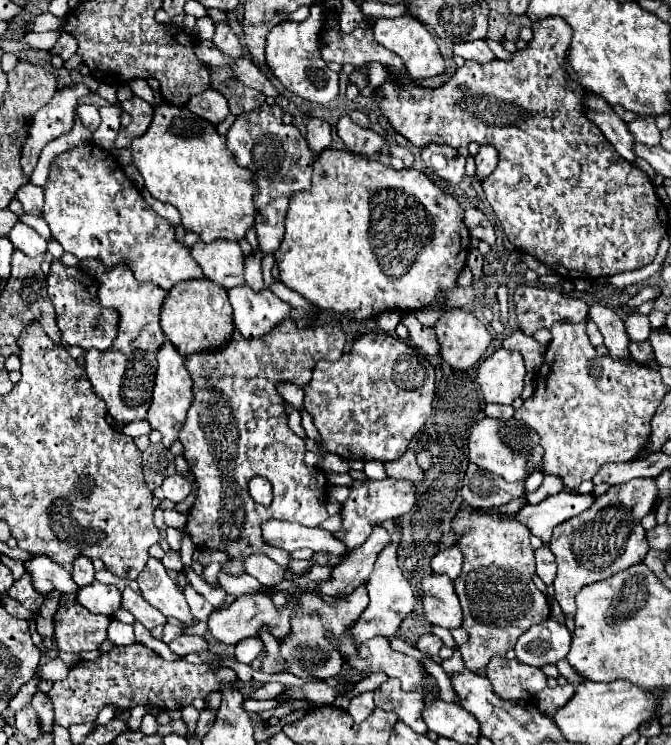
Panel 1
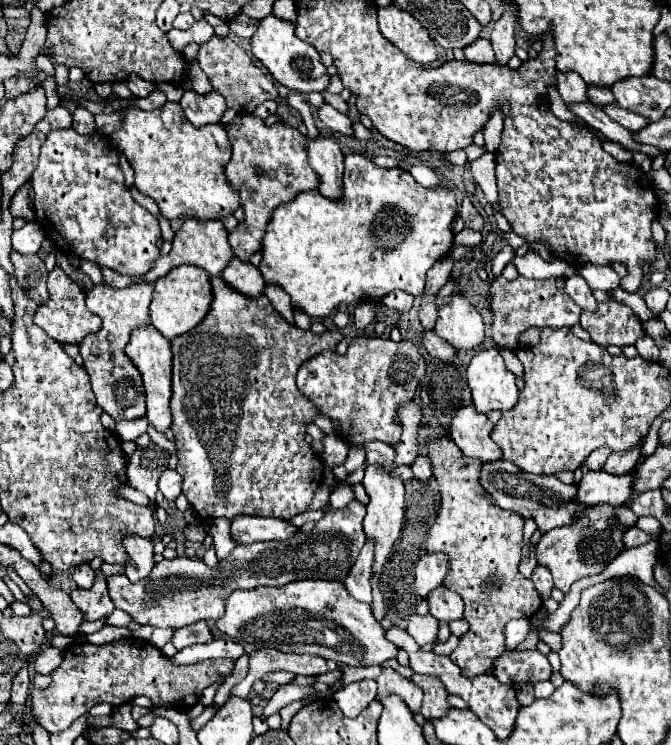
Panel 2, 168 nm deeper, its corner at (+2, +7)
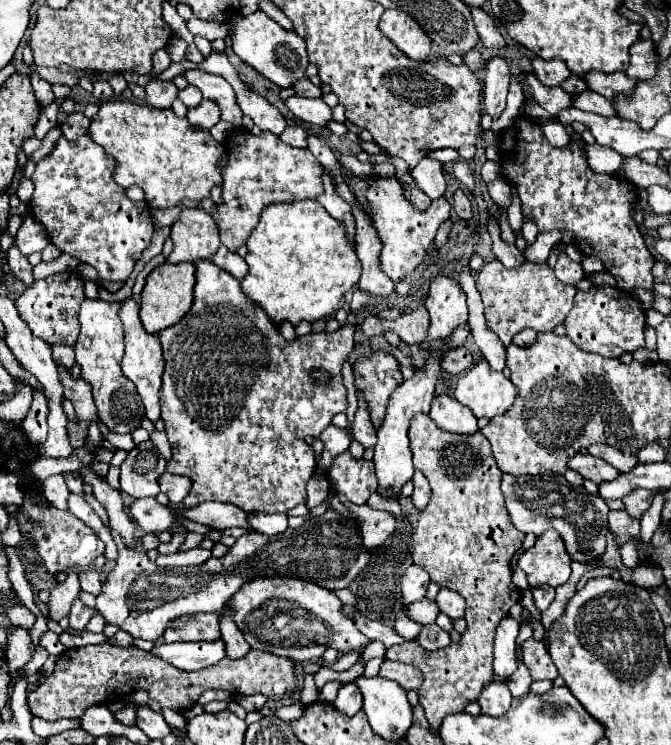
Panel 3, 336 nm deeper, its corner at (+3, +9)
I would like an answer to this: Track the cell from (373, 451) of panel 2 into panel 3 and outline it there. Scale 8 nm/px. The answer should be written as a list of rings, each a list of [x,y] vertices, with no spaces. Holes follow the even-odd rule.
[[[358,393],[358,411],[356,411],[352,433],[354,433],[354,439],[364,445],[364,449],[374,449],[378,437],[376,437],[374,425],[370,425],[370,415],[366,413],[366,401],[362,401],[362,393]]]

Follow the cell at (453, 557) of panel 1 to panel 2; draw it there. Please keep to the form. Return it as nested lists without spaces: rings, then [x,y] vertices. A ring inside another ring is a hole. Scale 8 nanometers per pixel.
[[[441,553],[423,555],[415,565],[415,593],[417,597],[427,597],[435,587],[443,583],[443,577],[447,575],[447,557]]]

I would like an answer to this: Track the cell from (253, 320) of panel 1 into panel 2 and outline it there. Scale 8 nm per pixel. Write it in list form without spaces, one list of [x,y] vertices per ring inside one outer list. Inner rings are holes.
[[[231,259],[231,265],[227,265],[227,269],[223,269],[221,275],[233,289],[241,291],[247,297],[257,297],[259,293],[265,291],[265,281],[259,273],[257,267],[253,267],[251,263],[245,263],[241,259]]]

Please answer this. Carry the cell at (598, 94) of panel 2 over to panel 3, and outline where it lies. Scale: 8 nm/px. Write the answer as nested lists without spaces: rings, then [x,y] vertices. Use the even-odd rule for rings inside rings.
[[[572,75],[570,79],[566,79],[564,83],[562,83],[562,89],[568,89],[568,93],[582,93],[582,91],[586,91],[588,89],[588,83],[586,81],[582,81],[582,77],[578,77],[578,75]]]

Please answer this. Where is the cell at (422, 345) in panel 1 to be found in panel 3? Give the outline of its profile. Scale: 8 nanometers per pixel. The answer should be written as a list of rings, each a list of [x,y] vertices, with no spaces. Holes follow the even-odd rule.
[[[466,347],[448,349],[440,357],[440,365],[442,365],[444,371],[448,371],[452,375],[460,375],[460,373],[464,373],[464,371],[468,371],[472,367],[472,355],[470,355],[470,351]]]

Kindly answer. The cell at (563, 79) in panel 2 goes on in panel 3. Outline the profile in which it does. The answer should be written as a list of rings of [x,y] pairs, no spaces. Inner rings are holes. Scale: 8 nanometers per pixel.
[[[536,57],[532,61],[532,69],[534,69],[534,75],[546,85],[546,87],[560,87],[562,81],[566,81],[572,73],[570,69],[566,67],[566,63],[558,57],[554,59],[542,59],[542,57]]]

